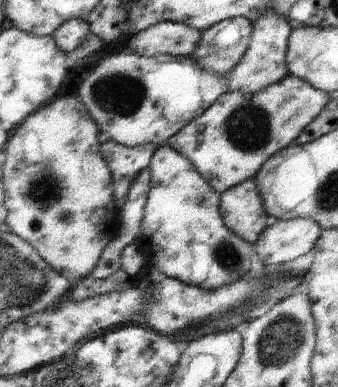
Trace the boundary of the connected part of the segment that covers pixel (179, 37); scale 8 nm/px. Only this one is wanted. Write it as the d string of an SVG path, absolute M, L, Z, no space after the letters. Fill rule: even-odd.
M163 21L128 36L127 49L142 57L179 55L190 57L195 52L201 31L186 24Z

